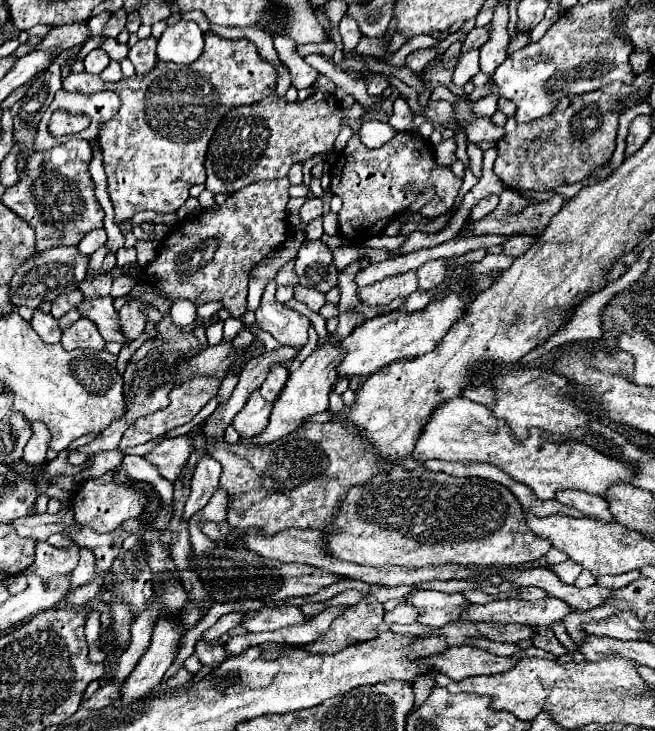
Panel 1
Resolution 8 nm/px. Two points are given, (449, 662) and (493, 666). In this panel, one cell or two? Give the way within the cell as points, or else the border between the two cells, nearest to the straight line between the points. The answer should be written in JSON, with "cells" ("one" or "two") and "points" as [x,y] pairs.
{"cells":"one","points":[[471,661]]}

